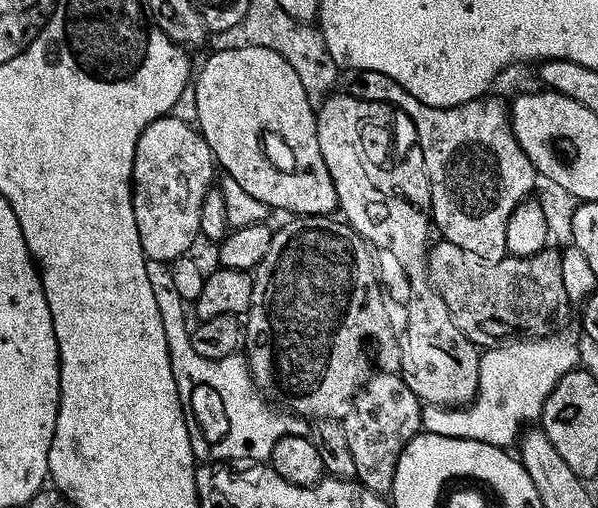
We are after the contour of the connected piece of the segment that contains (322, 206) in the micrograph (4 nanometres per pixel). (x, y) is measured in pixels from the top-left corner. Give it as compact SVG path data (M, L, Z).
M249 44L241 45L210 55L195 75L195 121L200 135L212 150L219 169L224 170L227 177L238 180L238 184L242 184L254 200L262 200L262 204L273 211L289 210L292 216L331 215L331 210L335 211L338 206L334 180L330 180L326 160L322 160L322 152L318 152L316 110L306 98L306 89L302 88L297 73L278 52Z

